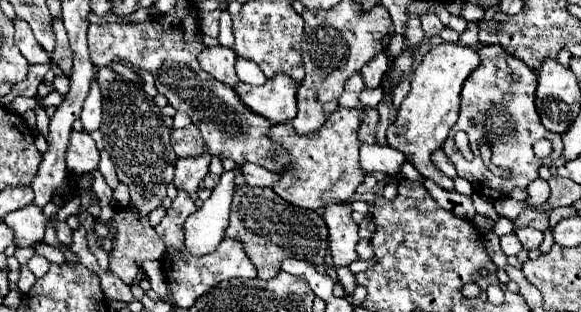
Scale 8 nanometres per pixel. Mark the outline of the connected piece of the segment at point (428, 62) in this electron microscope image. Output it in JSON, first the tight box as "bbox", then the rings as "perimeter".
{"bbox":[387,43,479,191],"perimeter":[[[441,43],[431,47],[431,51],[423,57],[421,65],[411,75],[411,91],[403,99],[397,119],[389,125],[387,145],[401,151],[405,159],[425,177],[433,179],[439,187],[453,191],[453,179],[441,173],[431,163],[431,153],[441,149],[449,129],[455,125],[459,117],[459,95],[465,79],[477,67],[479,55],[471,47],[463,47],[457,43]]]}

